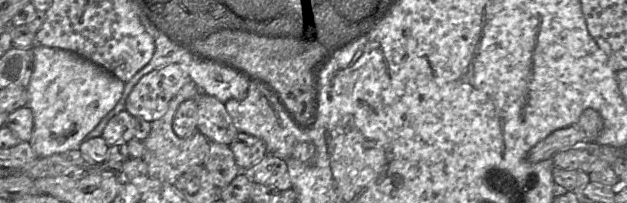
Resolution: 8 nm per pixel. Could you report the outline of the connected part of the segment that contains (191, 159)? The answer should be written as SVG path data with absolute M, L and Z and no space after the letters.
M188 81L170 101L167 111L162 117L153 121L149 135L143 141L146 148L144 160L147 164L148 176L174 185L176 180L190 167L203 165L209 148L207 138L197 130L186 138L179 138L172 128L173 118L179 106L191 99L196 99L200 91L196 84Z

